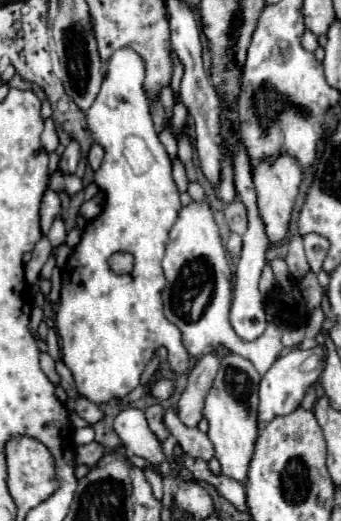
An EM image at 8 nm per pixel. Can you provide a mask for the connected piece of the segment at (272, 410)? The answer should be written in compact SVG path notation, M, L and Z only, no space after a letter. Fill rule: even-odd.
M317 346L313 350L293 348L289 354L275 360L275 364L263 374L259 382L259 406L257 406L257 424L263 428L275 416L287 416L295 412L301 400L307 396L311 384L315 384L325 368L325 348Z

